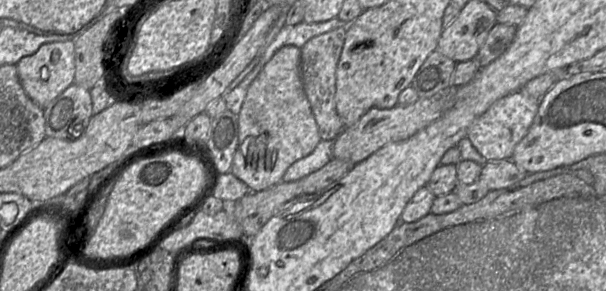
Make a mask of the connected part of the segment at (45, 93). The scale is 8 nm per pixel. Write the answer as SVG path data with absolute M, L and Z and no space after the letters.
M72 41L49 42L16 64L19 81L26 94L43 109L74 83L75 62Z

